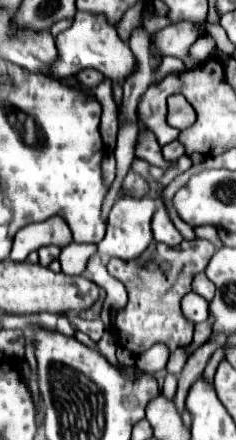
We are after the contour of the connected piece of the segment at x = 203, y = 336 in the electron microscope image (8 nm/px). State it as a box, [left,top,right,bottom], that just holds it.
[185,316,213,354]

